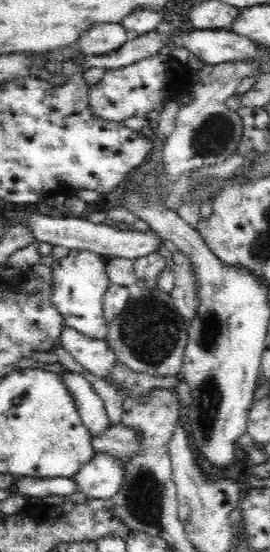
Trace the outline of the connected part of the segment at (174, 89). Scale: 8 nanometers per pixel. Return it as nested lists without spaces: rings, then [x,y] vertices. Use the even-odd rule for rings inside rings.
[[[161,54],[126,67],[107,69],[102,80],[89,84],[88,108],[94,117],[116,124],[123,124],[131,116],[150,118],[159,102],[166,103],[178,94],[180,88],[190,87],[188,72],[188,66],[178,63],[172,56]]]

